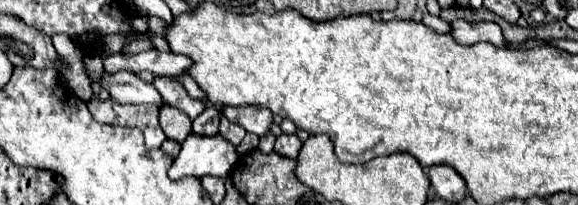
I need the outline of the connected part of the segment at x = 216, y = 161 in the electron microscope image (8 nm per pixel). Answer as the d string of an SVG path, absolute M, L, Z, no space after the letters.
M190 134L186 142L182 142L182 150L178 158L174 158L174 164L170 168L172 180L182 180L186 176L204 178L204 176L216 176L216 178L230 178L230 172L234 170L238 162L236 148L226 142L220 134L210 138L198 138L196 134Z

